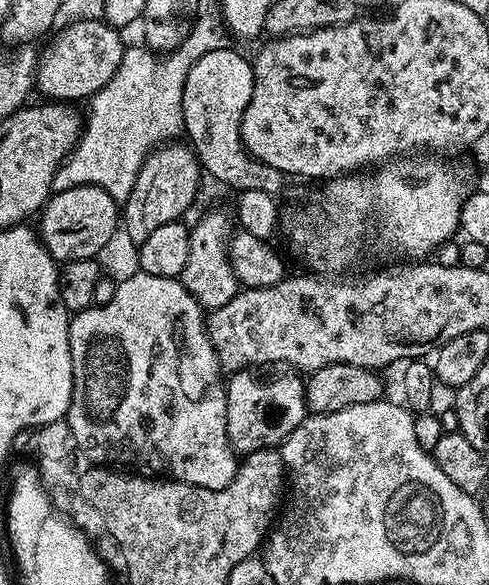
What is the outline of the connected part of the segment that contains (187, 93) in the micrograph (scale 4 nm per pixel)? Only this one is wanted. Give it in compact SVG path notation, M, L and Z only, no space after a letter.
M224 47L207 53L192 65L186 75L185 89L182 91L183 124L186 134L195 133L201 137L201 125L207 125L209 117L213 125L219 125L227 113L233 113L233 125L238 125L243 117L244 109L252 98L255 82L252 64L238 57Z

